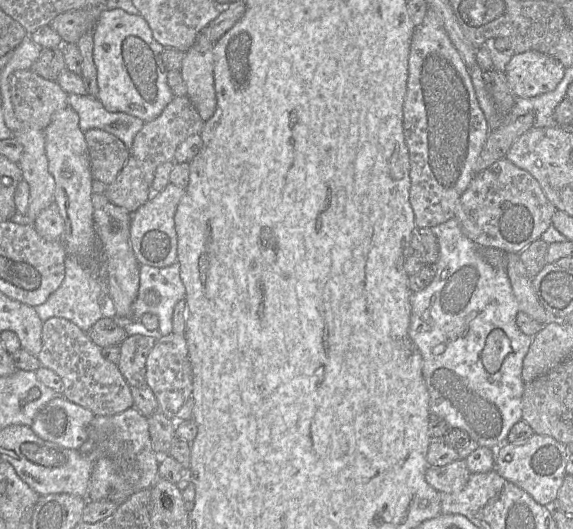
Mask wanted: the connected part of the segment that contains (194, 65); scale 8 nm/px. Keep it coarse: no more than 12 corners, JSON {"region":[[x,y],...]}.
{"region":[[199,33],[180,73],[202,120],[216,109],[213,45]]}

